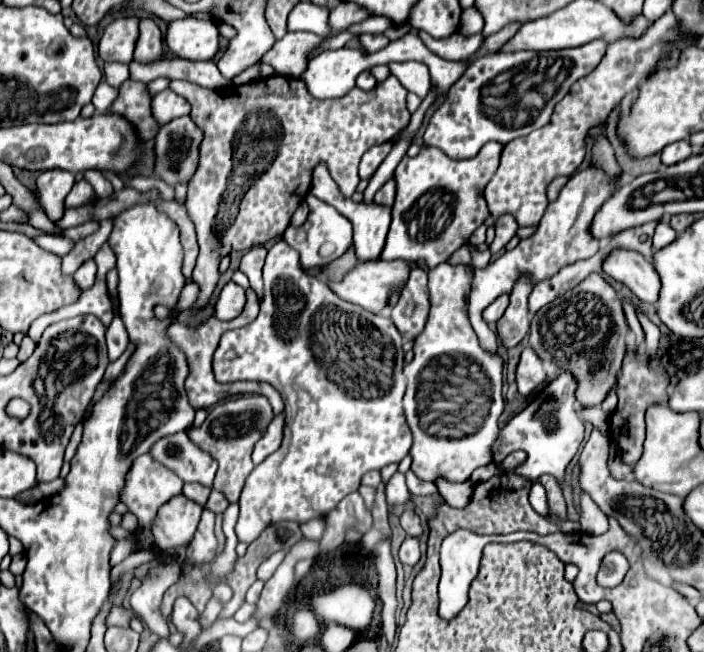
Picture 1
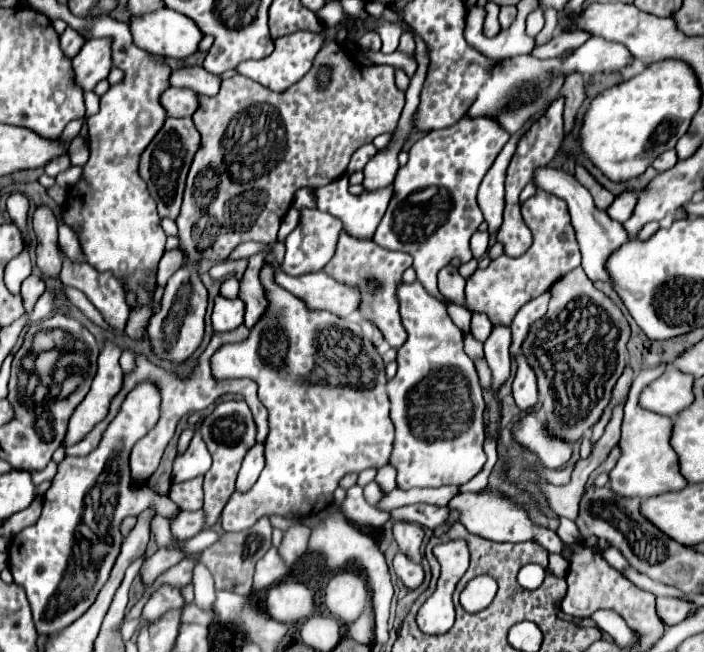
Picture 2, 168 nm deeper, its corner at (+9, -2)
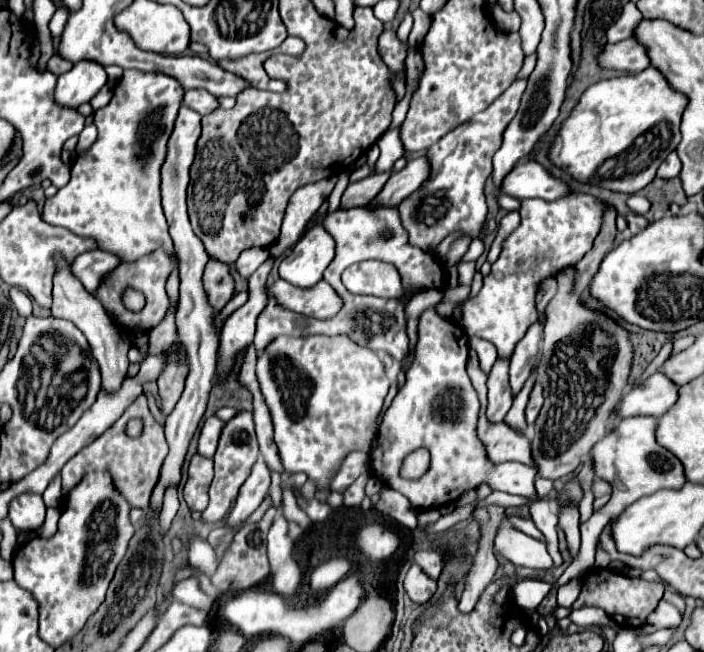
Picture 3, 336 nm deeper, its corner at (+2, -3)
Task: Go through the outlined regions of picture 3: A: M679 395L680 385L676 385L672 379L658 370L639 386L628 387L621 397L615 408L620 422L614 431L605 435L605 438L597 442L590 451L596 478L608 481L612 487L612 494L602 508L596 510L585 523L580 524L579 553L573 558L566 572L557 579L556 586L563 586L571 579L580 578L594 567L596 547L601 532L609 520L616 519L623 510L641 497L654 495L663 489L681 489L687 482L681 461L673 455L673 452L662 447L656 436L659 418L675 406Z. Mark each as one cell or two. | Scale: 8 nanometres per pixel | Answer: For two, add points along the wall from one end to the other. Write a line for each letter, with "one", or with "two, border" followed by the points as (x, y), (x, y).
A: two, border (658, 418), (654, 415), (635, 415), (620, 419)

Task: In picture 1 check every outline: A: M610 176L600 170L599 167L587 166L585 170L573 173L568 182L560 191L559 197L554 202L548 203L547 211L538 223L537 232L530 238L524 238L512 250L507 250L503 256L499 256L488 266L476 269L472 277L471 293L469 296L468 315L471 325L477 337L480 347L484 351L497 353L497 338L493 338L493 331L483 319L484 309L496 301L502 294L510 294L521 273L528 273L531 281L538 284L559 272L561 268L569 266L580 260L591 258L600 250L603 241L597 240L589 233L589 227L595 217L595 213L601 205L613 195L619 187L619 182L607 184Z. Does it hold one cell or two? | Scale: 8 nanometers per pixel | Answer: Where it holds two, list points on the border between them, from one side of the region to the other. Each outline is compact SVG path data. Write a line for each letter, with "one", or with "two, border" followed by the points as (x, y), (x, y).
A: one

